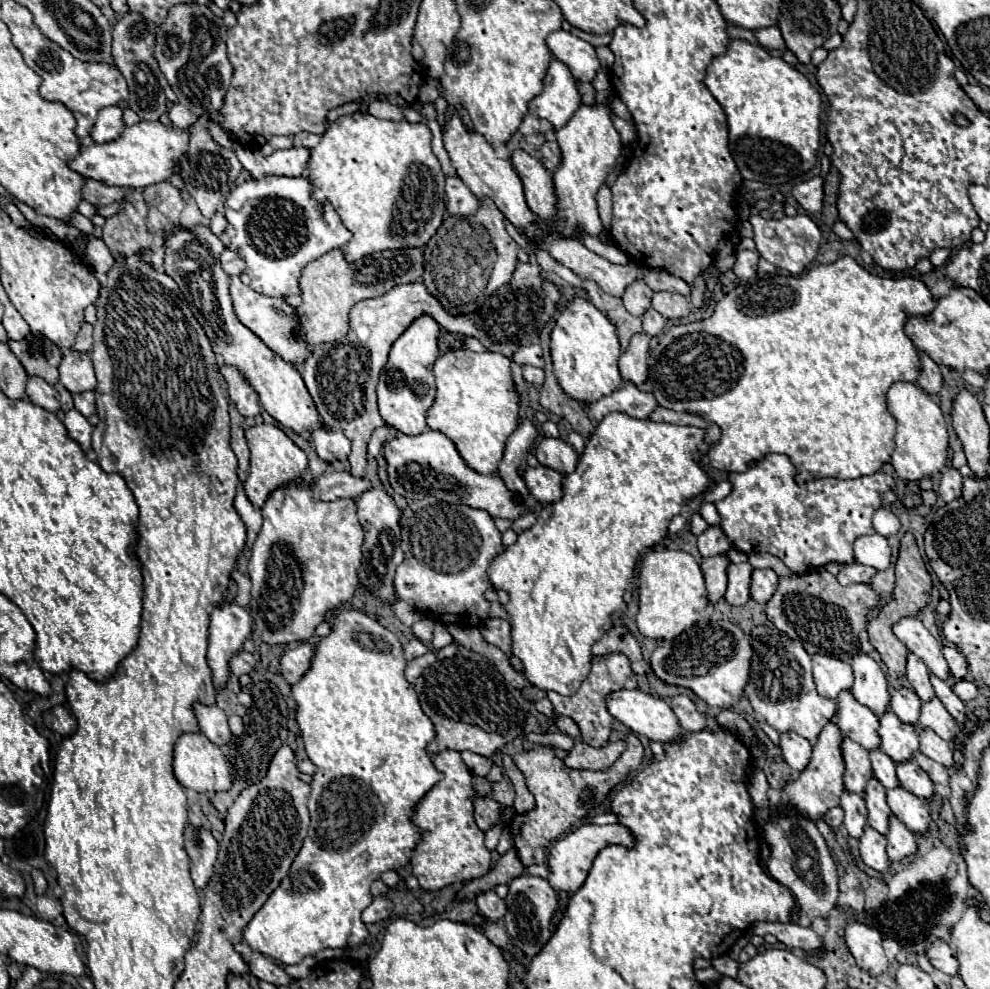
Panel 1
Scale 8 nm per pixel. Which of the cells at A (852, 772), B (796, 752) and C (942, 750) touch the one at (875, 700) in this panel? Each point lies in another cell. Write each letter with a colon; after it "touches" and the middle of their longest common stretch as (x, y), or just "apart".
A: apart
B: apart
C: apart

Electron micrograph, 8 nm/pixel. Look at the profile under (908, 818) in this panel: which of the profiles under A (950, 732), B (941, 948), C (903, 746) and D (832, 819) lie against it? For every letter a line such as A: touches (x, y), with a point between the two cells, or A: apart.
A: apart
B: apart
C: apart
D: apart

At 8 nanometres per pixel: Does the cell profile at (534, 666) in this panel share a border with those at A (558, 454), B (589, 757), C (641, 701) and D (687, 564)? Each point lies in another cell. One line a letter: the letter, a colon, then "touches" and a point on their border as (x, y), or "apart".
A: touches (575, 468)
B: apart
C: apart
D: touches (645, 552)

